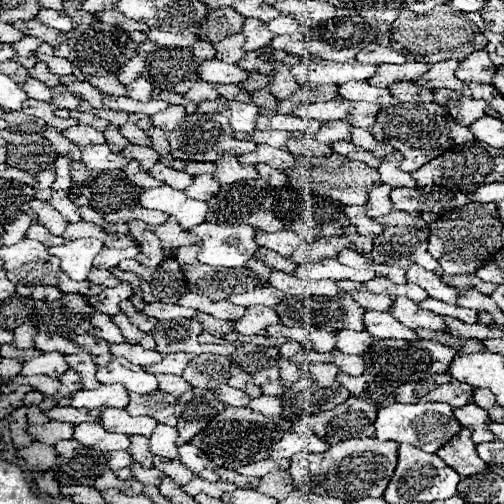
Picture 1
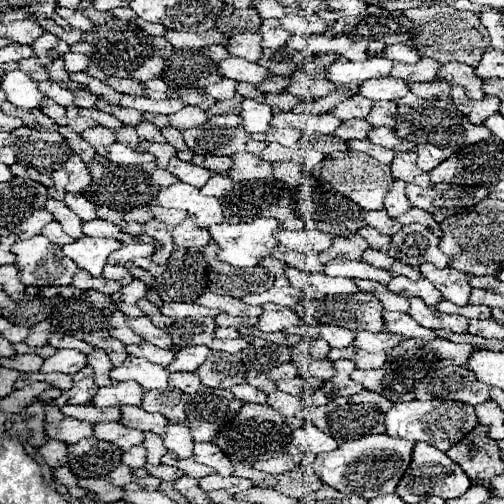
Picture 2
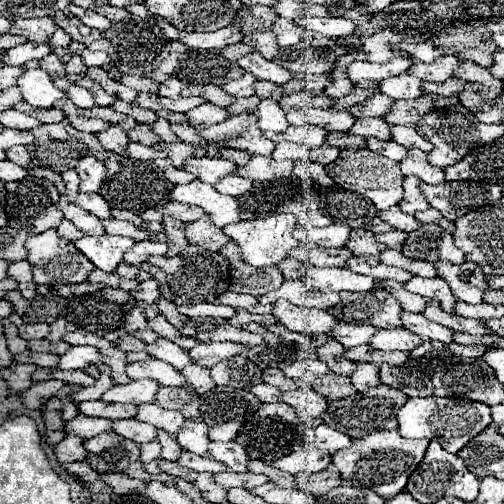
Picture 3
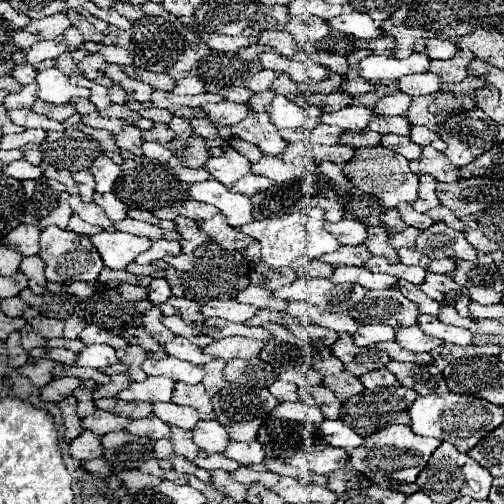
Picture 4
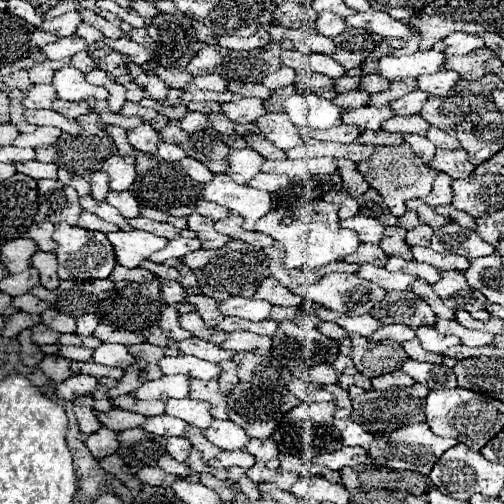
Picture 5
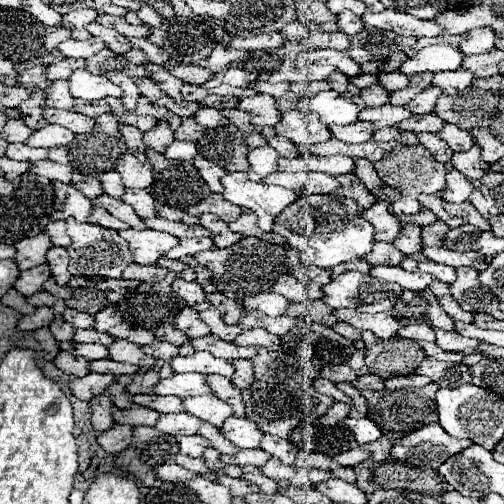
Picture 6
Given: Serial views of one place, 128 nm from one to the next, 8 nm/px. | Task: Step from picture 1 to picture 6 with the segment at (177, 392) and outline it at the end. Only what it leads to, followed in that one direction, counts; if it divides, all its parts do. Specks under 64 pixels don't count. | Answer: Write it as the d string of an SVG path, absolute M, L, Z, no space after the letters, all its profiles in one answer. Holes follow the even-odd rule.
M234 360L234 374L232 374L232 384L236 388L248 388L254 382L254 372L252 372L252 362L250 360Z

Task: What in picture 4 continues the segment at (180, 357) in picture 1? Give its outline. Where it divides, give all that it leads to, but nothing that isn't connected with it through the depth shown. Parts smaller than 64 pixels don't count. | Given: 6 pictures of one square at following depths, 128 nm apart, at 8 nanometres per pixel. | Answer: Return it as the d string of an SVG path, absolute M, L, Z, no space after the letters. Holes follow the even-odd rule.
M222 338L212 342L210 346L204 346L202 352L210 354L214 358L222 358L222 360L232 360L232 358L254 358L260 354L264 342L260 340L252 340L252 338Z

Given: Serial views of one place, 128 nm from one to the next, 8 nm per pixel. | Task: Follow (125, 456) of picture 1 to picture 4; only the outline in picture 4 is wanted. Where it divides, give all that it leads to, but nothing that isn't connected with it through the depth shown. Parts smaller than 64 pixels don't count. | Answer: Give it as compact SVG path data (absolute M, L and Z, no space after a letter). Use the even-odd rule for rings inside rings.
M168 438L154 442L154 458L160 460L160 468L164 468L164 470L172 468L172 464L170 464L172 462L172 456L174 456L172 442Z

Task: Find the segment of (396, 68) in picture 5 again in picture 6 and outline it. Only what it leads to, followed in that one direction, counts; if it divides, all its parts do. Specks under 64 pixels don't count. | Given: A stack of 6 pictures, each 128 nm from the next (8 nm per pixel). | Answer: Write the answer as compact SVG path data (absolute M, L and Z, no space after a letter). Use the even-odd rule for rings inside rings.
M450 44L426 46L416 52L416 56L408 58L398 66L398 72L412 76L420 72L442 72L442 70L458 70L464 54Z

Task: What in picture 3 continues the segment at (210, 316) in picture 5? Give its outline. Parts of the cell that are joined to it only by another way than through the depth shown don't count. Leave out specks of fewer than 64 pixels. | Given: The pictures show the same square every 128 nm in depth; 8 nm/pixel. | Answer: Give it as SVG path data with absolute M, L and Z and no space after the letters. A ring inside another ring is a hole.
M160 298L160 314L162 316L166 316L166 320L172 324L172 326L176 326L176 328L182 328L184 324L186 324L186 316L182 316L180 312L178 312L178 306L174 304L174 302L168 302L166 298Z

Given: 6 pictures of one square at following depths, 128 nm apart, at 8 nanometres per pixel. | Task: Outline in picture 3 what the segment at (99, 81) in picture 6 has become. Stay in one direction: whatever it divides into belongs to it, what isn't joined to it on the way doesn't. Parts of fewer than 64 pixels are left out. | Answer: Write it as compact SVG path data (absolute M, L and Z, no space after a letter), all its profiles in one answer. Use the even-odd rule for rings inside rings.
M26 68L16 80L16 86L22 90L22 98L34 108L52 108L56 100L68 96L54 86L52 78L42 68Z

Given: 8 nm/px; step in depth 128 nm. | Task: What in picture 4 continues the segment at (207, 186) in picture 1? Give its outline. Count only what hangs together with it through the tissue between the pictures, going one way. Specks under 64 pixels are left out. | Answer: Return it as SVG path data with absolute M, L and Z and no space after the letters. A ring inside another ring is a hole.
M246 174L246 176L242 176L236 184L232 184L230 190L232 190L232 192L242 192L242 194L246 194L246 196L252 196L252 194L256 194L256 192L262 192L262 190L270 188L270 184L272 184L270 180L264 180L264 178L256 176L256 174Z

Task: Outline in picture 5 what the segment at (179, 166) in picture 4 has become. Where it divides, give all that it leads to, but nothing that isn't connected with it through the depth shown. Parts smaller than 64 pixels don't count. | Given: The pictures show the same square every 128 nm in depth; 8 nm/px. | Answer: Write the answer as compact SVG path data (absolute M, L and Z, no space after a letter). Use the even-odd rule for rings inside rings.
M182 158L180 160L180 166L186 170L186 174L192 178L192 180L196 180L196 182L200 182L200 184L206 184L208 180L212 180L214 178L214 174L202 164L202 162L198 162L198 160L194 160L194 158Z

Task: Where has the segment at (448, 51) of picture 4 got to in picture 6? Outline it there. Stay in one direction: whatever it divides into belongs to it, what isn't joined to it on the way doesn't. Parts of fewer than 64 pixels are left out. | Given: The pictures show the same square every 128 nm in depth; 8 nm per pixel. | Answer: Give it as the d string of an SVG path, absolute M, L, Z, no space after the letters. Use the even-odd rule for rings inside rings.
M478 28L478 30L470 30L464 34L464 40L458 44L458 50L468 54L480 54L482 50L490 50L494 46L496 34L490 28Z

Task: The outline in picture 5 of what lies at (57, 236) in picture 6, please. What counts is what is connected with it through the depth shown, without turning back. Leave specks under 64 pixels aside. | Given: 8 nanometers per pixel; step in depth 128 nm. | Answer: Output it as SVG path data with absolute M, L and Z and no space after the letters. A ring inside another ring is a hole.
M42 222L42 224L32 224L26 230L26 236L32 238L36 242L36 248L42 252L52 252L52 248L56 248L52 244L52 232L54 232L54 224L50 222Z

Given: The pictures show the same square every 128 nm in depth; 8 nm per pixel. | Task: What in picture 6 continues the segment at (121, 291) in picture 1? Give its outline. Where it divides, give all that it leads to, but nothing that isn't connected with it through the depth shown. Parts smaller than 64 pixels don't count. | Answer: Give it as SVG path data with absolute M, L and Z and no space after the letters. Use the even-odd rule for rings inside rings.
M176 278L172 282L172 290L190 306L190 308L196 308L196 310L208 310L210 304L204 300L204 290L200 284L196 282L186 282L182 278Z

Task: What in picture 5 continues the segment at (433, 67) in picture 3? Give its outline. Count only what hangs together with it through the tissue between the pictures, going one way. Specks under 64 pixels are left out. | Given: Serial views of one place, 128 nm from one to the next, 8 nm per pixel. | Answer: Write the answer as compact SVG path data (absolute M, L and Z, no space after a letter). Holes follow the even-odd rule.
M488 48L472 50L466 56L450 56L450 58L444 60L444 70L454 70L464 80L478 80L486 74L484 62L492 56L494 56L494 52L488 52Z

